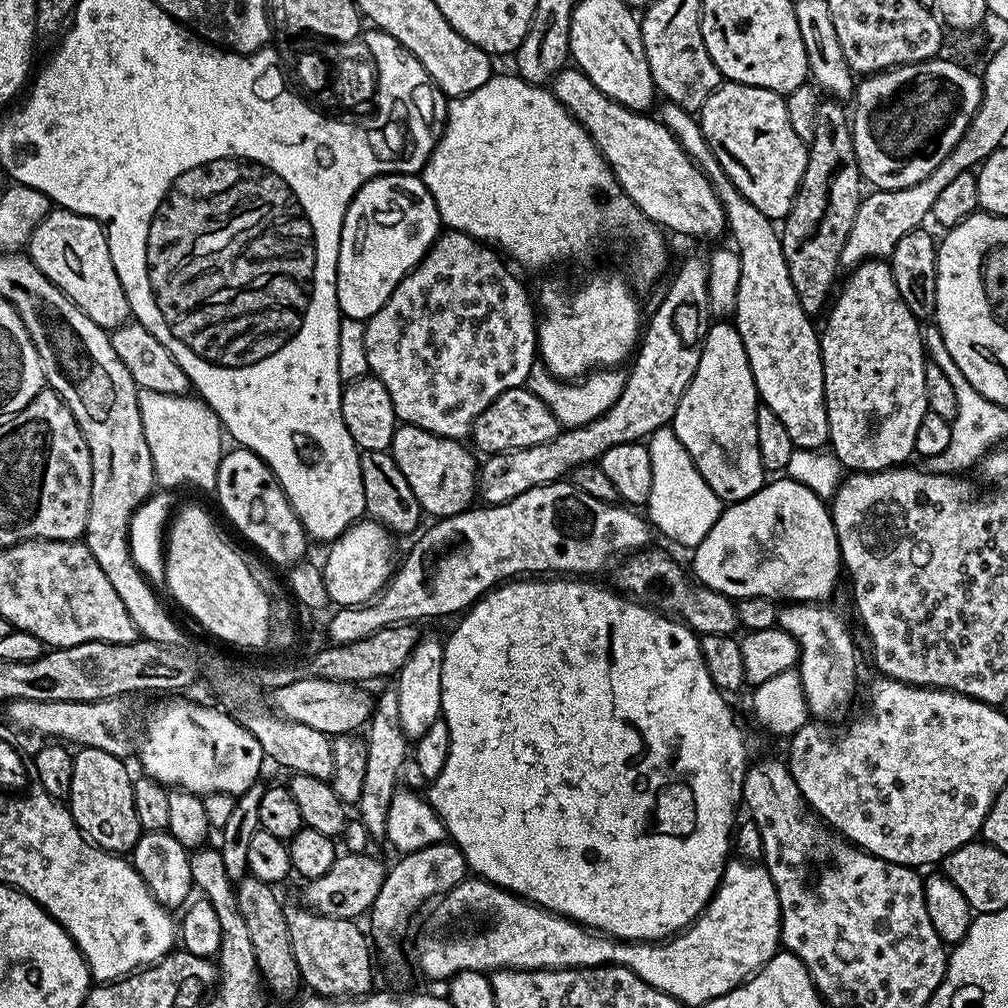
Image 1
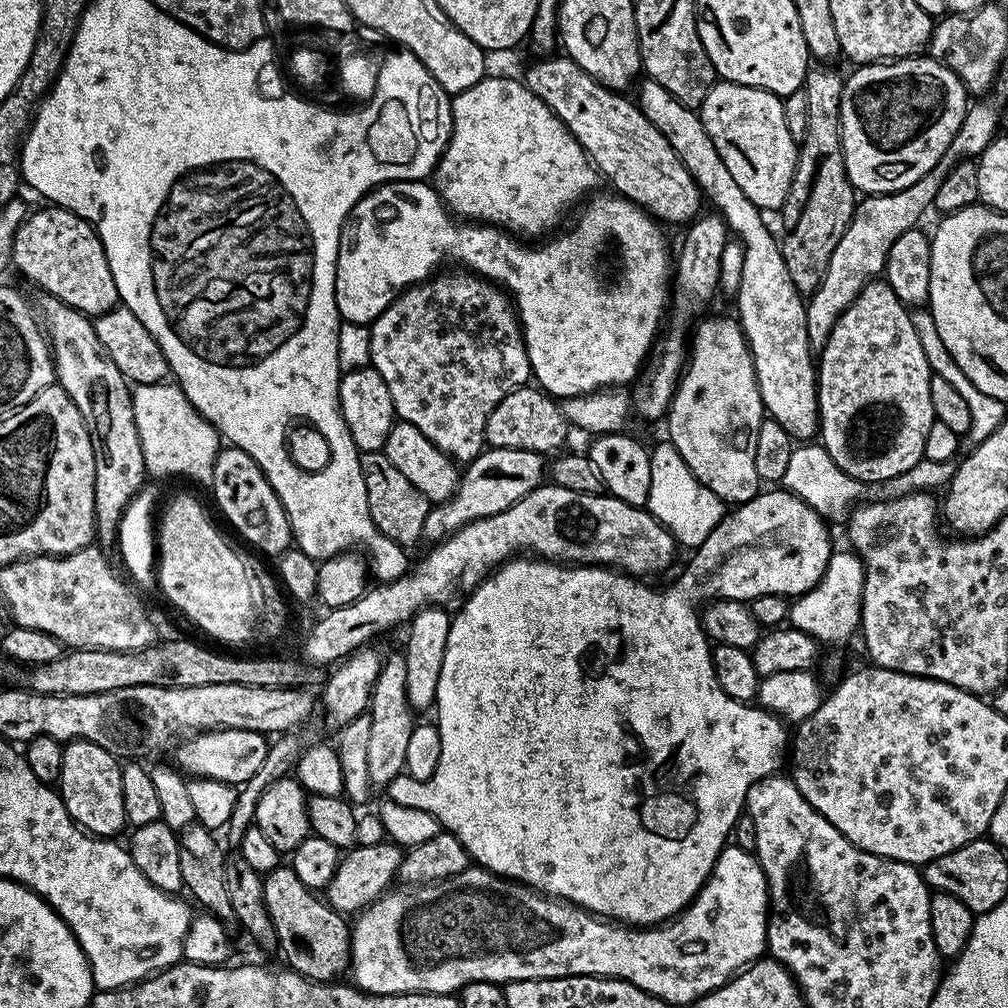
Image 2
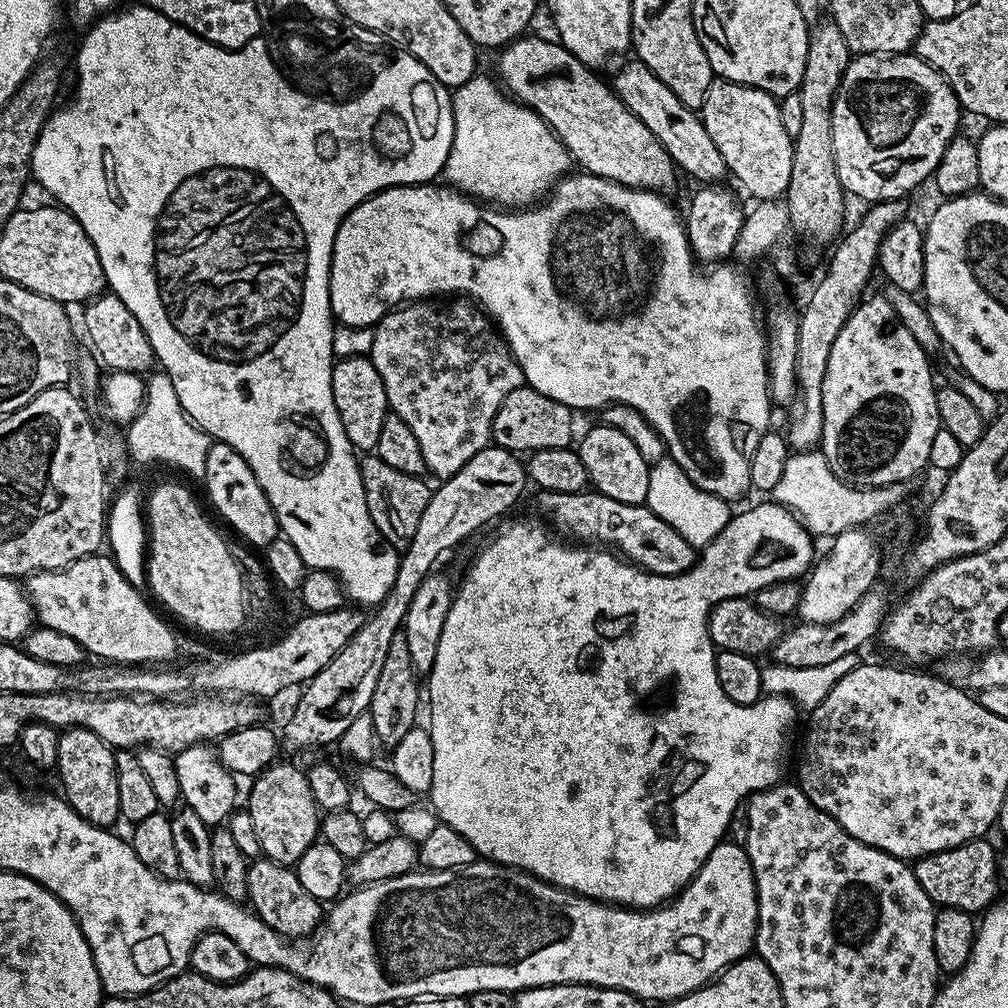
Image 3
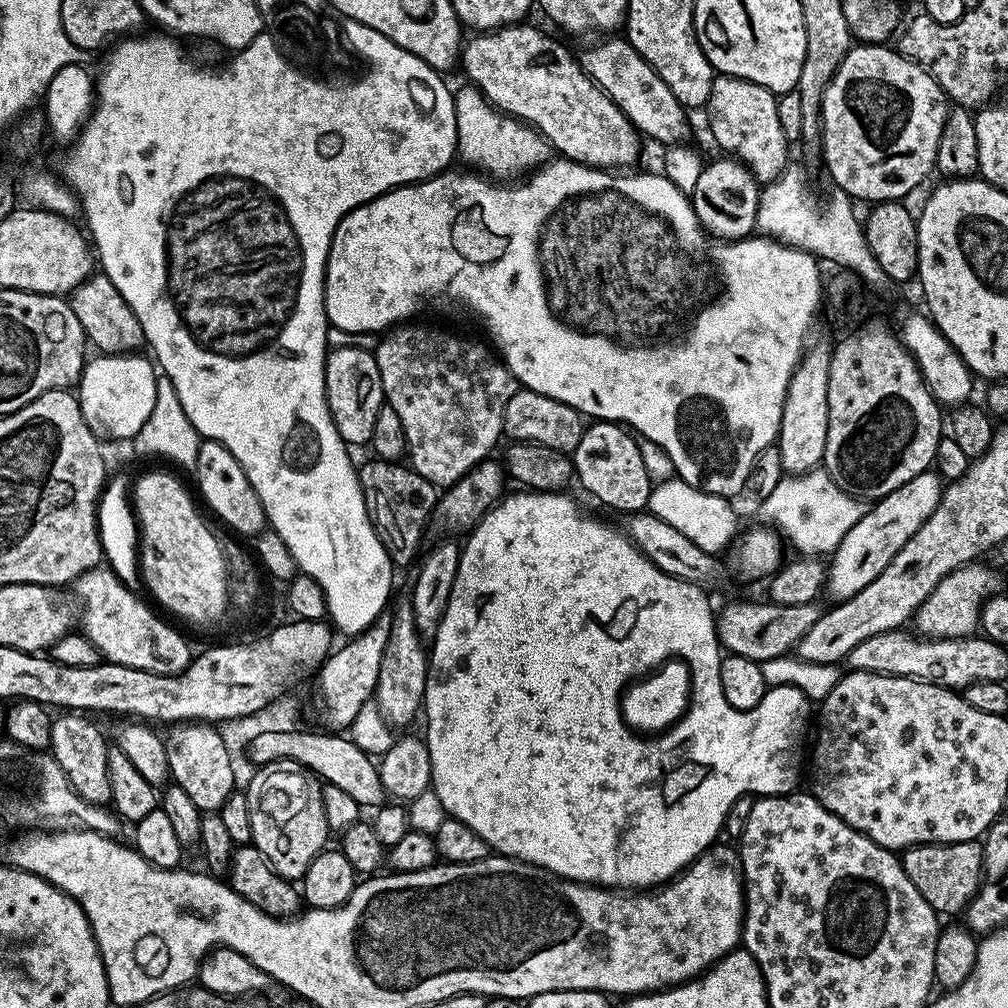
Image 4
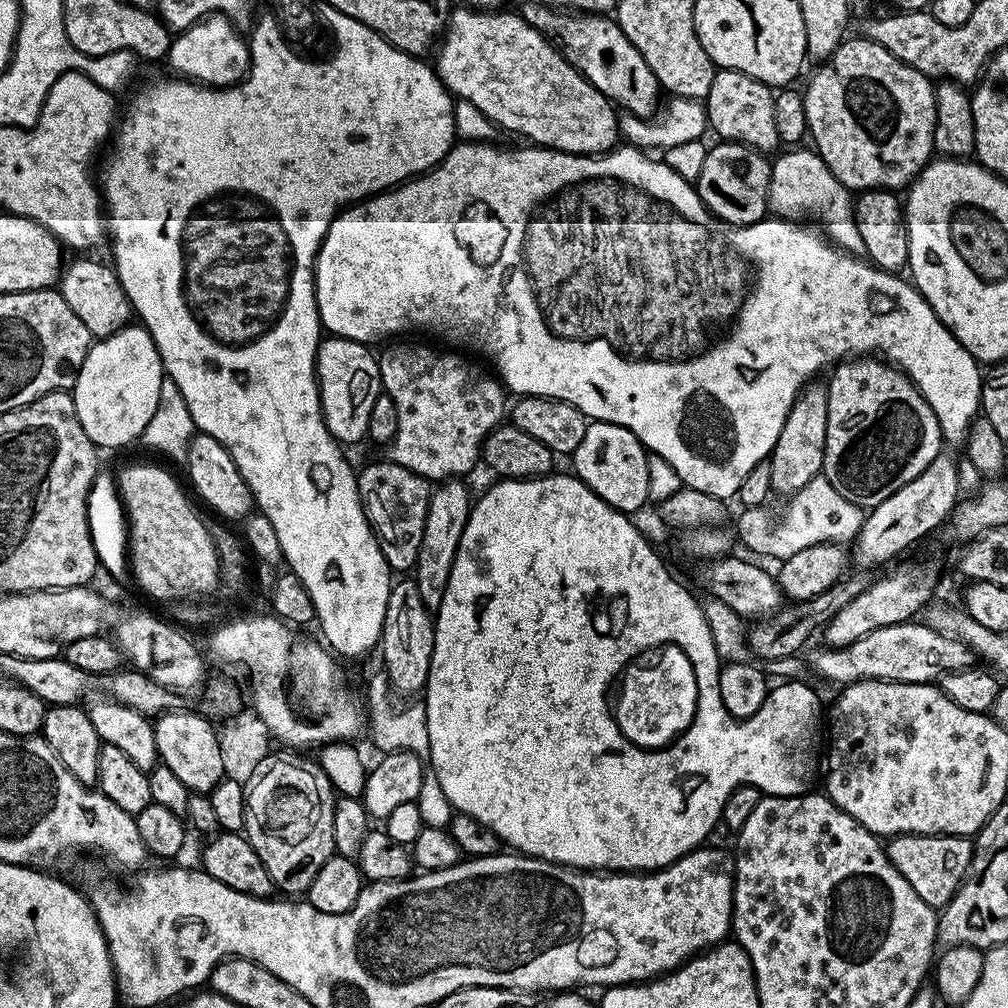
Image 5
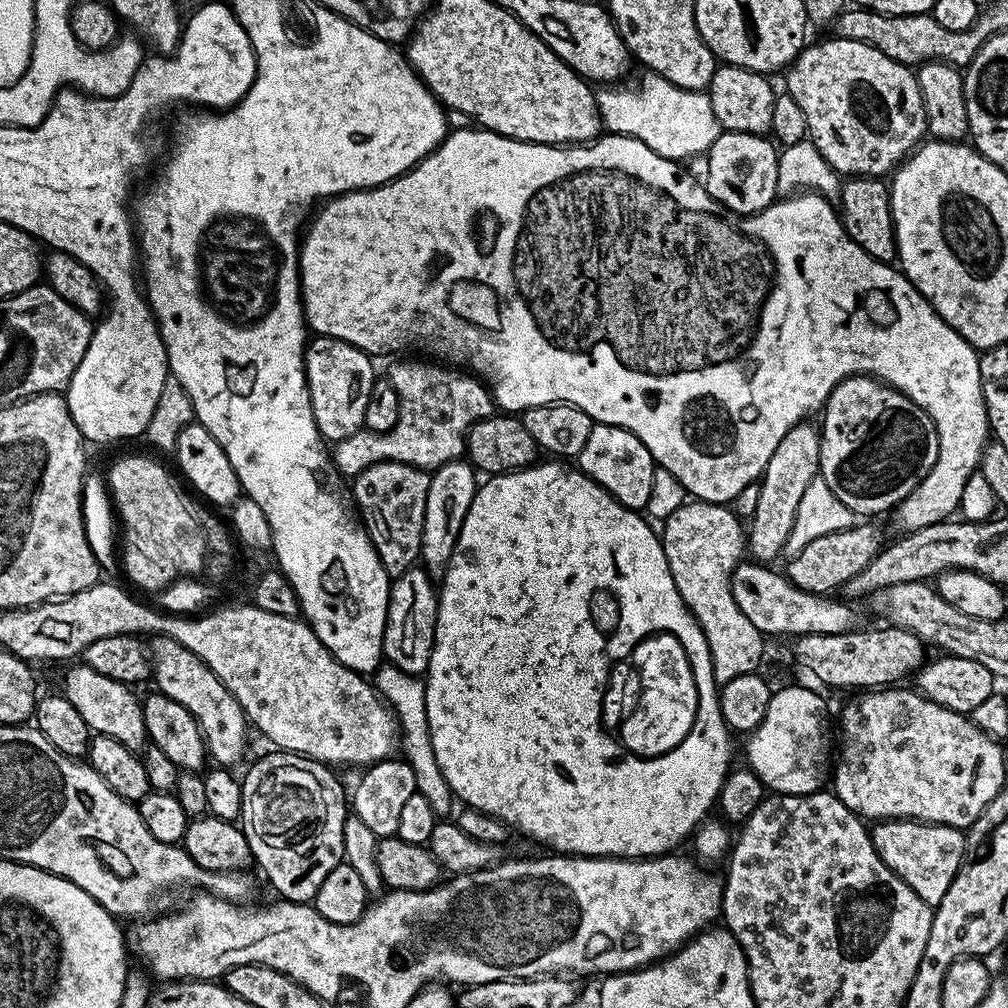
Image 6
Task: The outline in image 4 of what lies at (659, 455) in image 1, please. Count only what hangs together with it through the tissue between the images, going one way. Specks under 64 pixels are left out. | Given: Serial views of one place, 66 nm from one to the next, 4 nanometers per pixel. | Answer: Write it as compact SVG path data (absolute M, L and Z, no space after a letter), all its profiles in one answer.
M673 478L653 487L648 499L647 511L662 518L662 522L674 526L674 530L686 534L686 538L690 538L690 542L694 542L694 546L713 554L720 554L720 551L728 543L731 545L738 536L736 512L732 509L732 504L733 501L729 497L703 492L690 486L685 480Z

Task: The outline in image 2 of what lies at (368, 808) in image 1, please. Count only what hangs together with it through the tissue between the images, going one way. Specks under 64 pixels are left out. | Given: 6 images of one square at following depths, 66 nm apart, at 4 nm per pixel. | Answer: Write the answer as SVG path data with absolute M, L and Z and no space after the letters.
M396 654L383 661L380 673L372 687L372 698L368 702L367 714L370 718L370 743L367 745L367 763L369 782L380 790L387 789L394 778L404 772L406 749L410 743L410 734L416 729L417 717L410 706L406 694L406 658Z

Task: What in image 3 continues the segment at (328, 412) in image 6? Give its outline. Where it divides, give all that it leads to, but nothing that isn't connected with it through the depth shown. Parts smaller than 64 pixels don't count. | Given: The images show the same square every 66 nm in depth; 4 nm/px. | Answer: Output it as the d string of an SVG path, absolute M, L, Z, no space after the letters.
M351 356L339 359L334 365L331 376L331 390L334 394L335 408L342 418L343 429L353 449L360 452L373 451L382 432L382 423L389 413L388 399L381 375L369 357Z

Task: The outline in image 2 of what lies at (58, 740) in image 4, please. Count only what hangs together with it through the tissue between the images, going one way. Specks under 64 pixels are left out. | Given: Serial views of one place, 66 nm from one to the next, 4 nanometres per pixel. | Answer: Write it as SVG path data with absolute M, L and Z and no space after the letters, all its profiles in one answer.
M69 740L64 744L58 791L72 819L93 836L119 837L119 832L128 824L122 803L121 767L117 757L102 750L102 746L94 746L94 742Z

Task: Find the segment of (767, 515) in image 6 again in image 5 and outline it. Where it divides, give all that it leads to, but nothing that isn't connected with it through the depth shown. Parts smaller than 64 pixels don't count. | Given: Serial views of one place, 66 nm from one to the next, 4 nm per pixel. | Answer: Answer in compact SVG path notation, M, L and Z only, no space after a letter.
M809 382L800 389L786 422L782 422L782 434L774 442L770 457L770 482L773 493L781 492L784 498L791 498L806 482L821 475L824 470L826 450L826 418L828 417L828 390L823 383Z

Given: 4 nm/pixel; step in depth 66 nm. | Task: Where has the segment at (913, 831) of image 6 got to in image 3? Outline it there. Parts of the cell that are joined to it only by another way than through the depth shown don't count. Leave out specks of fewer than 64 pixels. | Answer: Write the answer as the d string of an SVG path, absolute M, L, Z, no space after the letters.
M984 838L971 840L957 848L935 852L915 861L918 886L926 890L933 904L940 908L959 908L961 912L980 914L997 903L1000 868L996 865L996 852L988 842Z

